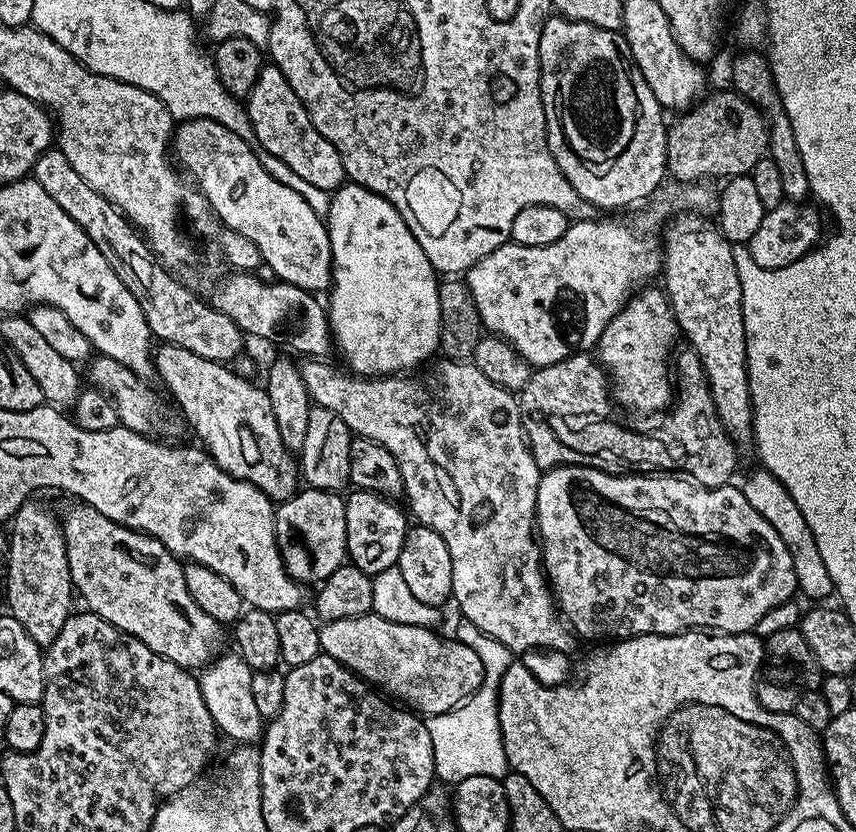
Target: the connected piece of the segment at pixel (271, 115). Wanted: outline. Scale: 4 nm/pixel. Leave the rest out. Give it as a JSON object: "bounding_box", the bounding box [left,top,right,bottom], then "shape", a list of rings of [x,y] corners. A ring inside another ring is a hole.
{"bounding_box":[246,62,345,194],"shape":[[[268,62],[260,69],[254,86],[246,97],[248,117],[256,135],[255,143],[265,152],[269,152],[278,162],[286,162],[298,178],[318,186],[318,190],[329,194],[345,183],[344,167],[338,150],[314,126],[306,106],[294,94],[286,82],[286,74],[275,64]],[[261,144],[261,145],[260,145]]]}

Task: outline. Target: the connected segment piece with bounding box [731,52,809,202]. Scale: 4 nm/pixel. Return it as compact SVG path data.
M744 52L741 56L734 57L731 87L740 96L746 97L768 121L768 155L774 162L778 162L785 197L792 202L803 201L809 195L806 166L802 162L802 154L798 154L798 142L794 139L794 126L790 126L790 118L782 106L782 98L776 89L772 66L767 55L760 53L759 56L756 52Z

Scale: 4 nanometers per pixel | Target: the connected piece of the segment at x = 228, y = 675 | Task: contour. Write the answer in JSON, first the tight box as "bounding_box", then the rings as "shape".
{"bounding_box":[199,651,262,744],"shape":[[[235,651],[226,652],[217,655],[199,673],[202,698],[206,698],[206,710],[210,710],[210,718],[214,718],[217,729],[223,735],[225,732],[230,739],[241,740],[244,744],[250,743],[251,740],[259,741],[262,736],[262,721],[254,702],[252,667]]]}

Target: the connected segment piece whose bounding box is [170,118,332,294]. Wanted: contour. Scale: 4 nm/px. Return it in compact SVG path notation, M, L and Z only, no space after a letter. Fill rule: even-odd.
M198 118L183 121L175 129L170 148L174 153L175 163L185 173L188 171L192 175L191 183L210 202L210 206L220 217L221 225L230 230L238 230L238 234L250 238L250 242L258 246L261 261L266 268L268 264L269 270L273 272L269 273L277 281L293 284L313 294L329 291L332 283L332 251L325 217L310 210L310 202L306 202L306 198L302 198L298 190L290 190L290 186L271 176L266 166L262 166L257 149L249 141L238 138L234 130L226 130L226 126L218 122Z

